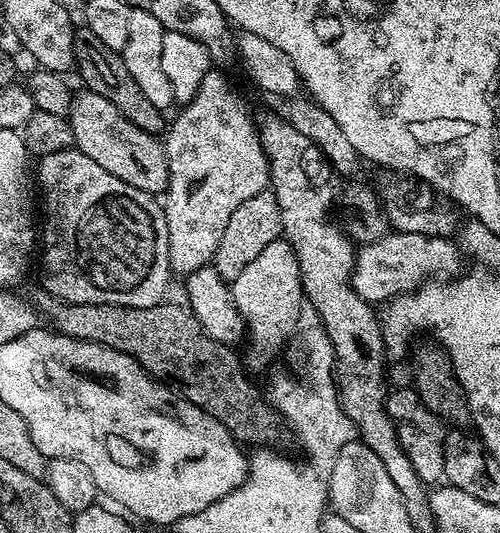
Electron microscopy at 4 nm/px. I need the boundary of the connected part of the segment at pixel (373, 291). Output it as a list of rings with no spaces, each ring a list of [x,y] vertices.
[[[392,230],[372,243],[364,242],[355,256],[351,288],[367,303],[383,305],[397,295],[409,295],[432,277],[455,277],[460,274],[458,246],[451,239],[429,237],[421,233]]]

